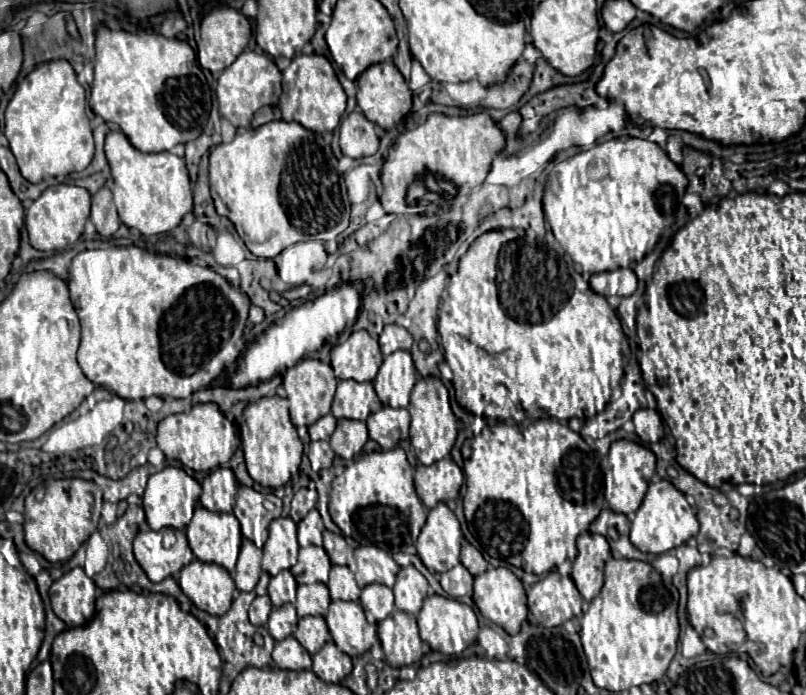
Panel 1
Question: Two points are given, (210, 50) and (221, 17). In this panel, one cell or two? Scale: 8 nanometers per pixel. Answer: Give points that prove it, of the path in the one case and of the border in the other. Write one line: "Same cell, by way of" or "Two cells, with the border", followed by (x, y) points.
Same cell, by way of (216, 34)

